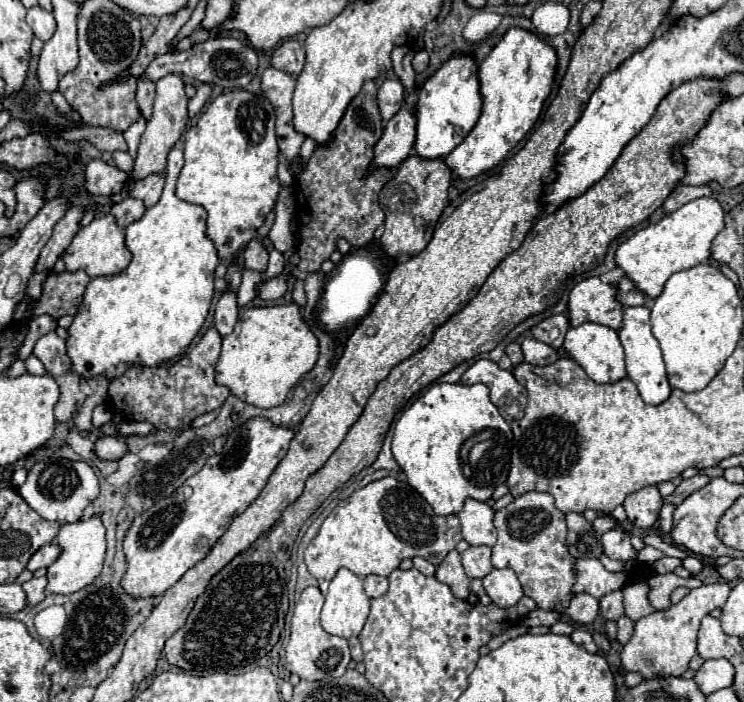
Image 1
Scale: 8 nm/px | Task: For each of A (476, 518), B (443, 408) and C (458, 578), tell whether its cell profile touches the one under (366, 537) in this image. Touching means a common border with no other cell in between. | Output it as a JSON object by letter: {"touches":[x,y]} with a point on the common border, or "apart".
{"A":{"touches":[460,526]},"B":{"touches":[427,501]},"C":{"touches":[445,556]}}

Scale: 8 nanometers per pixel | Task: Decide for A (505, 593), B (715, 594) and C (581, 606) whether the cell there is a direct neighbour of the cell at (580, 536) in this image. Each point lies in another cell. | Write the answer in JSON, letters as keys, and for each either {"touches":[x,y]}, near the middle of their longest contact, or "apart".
{"A":"apart","B":"apart","C":"apart"}

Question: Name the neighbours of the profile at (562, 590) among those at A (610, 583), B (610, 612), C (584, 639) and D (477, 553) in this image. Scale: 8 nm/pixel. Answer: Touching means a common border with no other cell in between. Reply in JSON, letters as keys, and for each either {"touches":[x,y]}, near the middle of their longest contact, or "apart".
{"A":{"touches":[574,577]},"B":"apart","C":"apart","D":{"touches":[490,558]}}

